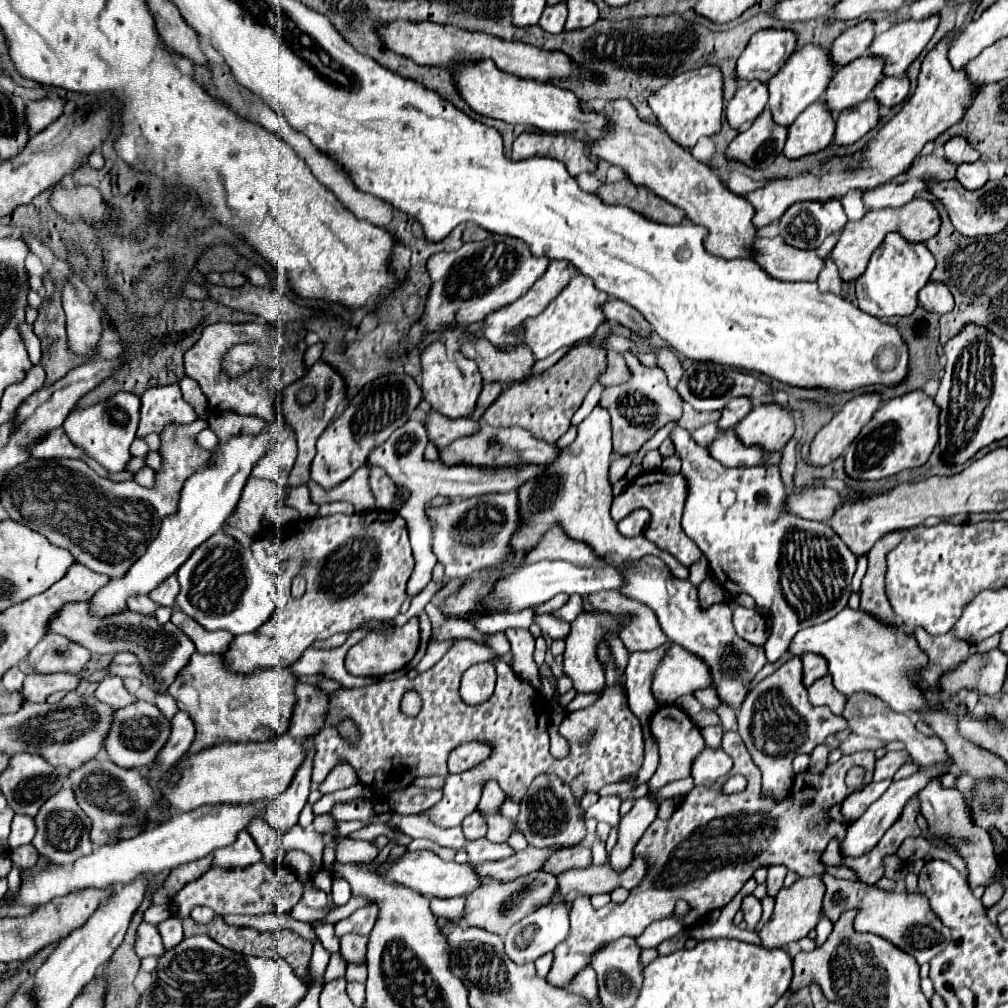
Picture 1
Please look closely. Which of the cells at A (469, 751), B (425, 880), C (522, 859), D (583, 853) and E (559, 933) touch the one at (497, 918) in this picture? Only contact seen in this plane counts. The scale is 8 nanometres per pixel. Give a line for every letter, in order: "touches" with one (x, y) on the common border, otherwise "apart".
A: apart
B: touches (474, 889)
C: touches (514, 877)
D: touches (549, 872)
E: touches (529, 913)

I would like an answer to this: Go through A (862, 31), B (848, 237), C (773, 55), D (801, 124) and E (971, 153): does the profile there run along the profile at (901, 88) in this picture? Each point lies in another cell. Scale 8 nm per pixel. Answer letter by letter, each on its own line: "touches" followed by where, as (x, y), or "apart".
A: apart
B: apart
C: apart
D: apart
E: apart

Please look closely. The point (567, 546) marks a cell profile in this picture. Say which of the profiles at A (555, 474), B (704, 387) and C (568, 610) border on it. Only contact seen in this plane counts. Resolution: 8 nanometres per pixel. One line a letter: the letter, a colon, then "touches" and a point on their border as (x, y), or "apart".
A: touches (571, 537)
B: apart
C: apart

